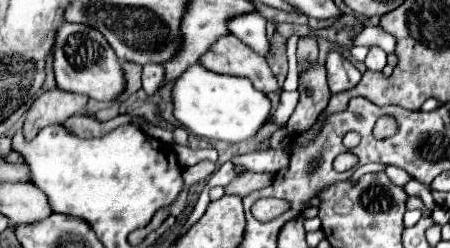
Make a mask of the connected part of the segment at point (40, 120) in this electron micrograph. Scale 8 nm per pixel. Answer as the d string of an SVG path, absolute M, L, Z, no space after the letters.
M61 89L45 91L39 95L27 111L27 119L23 125L23 135L31 141L43 127L53 123L63 123L71 115L79 115L85 111L85 103L89 99L85 95L67 93Z

